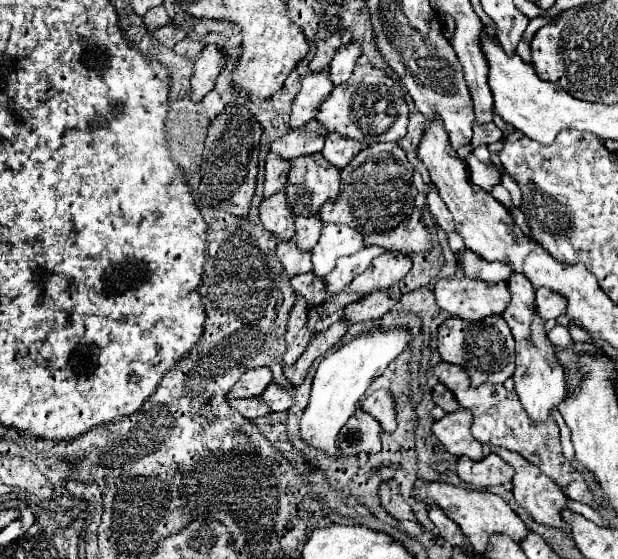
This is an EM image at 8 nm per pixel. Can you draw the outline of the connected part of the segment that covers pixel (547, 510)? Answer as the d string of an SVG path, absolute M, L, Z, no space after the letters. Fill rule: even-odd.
M485 444L485 452L495 452L499 454L513 470L513 496L517 500L517 504L539 524L543 526L553 526L553 528L559 528L559 530L565 530L569 532L569 526L563 522L561 518L561 510L565 510L567 506L567 496L561 492L561 488L557 488L557 484L553 484L553 480L549 480L545 474L537 472L537 468L533 468L523 456L519 456L517 452L509 450L509 448L499 448L499 446L493 446L493 444Z

